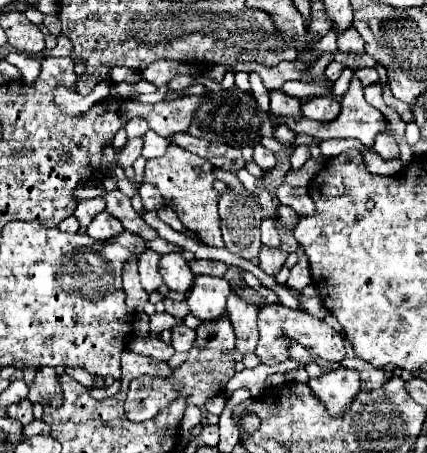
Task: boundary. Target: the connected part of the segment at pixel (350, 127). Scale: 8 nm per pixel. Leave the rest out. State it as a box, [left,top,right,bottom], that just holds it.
[283,76,385,146]

